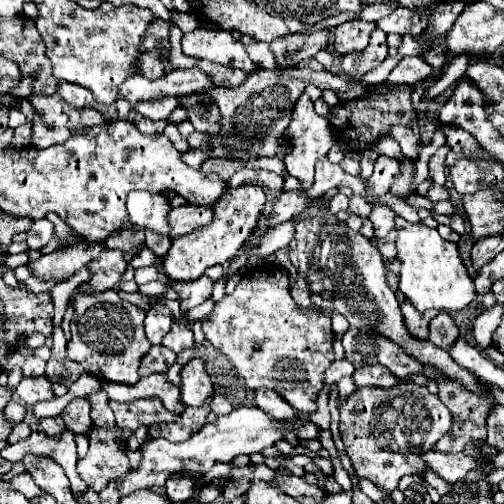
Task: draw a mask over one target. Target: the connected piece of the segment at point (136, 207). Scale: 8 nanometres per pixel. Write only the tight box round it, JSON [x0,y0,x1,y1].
[126,192,170,236]

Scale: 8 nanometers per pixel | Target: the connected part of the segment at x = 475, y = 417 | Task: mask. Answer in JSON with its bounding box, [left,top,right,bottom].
[434,374,490,452]

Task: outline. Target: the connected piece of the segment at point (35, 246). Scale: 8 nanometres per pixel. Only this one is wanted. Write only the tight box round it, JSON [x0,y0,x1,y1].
[26,218,54,250]

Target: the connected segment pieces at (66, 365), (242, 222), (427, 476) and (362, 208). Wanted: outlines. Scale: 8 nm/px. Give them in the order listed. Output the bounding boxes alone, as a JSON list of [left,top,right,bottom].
[[46,326,82,386],[160,186,266,284],[419,470,453,497],[348,196,372,220]]

